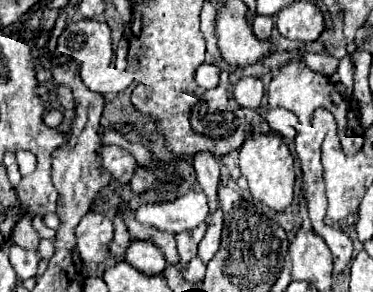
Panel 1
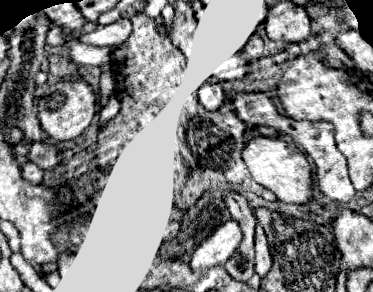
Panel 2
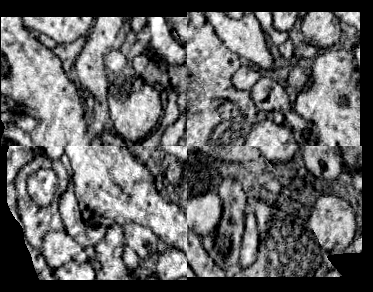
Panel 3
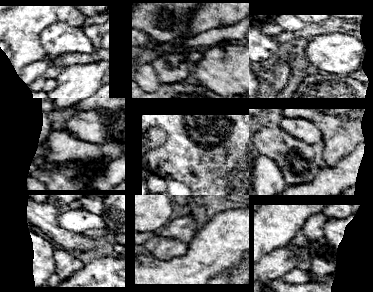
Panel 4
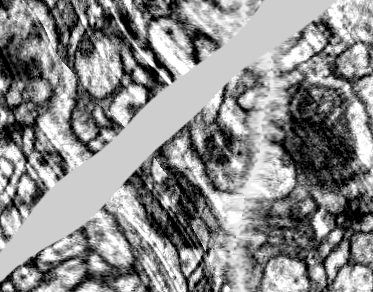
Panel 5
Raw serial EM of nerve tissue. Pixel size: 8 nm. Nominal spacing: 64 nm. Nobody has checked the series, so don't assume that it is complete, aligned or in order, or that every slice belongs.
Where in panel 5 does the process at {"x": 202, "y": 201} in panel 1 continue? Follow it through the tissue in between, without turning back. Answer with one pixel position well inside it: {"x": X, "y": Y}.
{"x": 189, "y": 259}

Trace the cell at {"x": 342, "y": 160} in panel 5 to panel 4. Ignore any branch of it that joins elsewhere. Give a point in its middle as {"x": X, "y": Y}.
{"x": 163, "y": 19}

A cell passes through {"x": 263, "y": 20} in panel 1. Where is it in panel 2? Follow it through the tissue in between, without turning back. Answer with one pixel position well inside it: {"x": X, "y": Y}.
{"x": 255, "y": 46}

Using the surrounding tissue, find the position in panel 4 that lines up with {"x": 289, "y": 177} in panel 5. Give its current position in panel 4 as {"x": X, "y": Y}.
{"x": 235, "y": 50}

